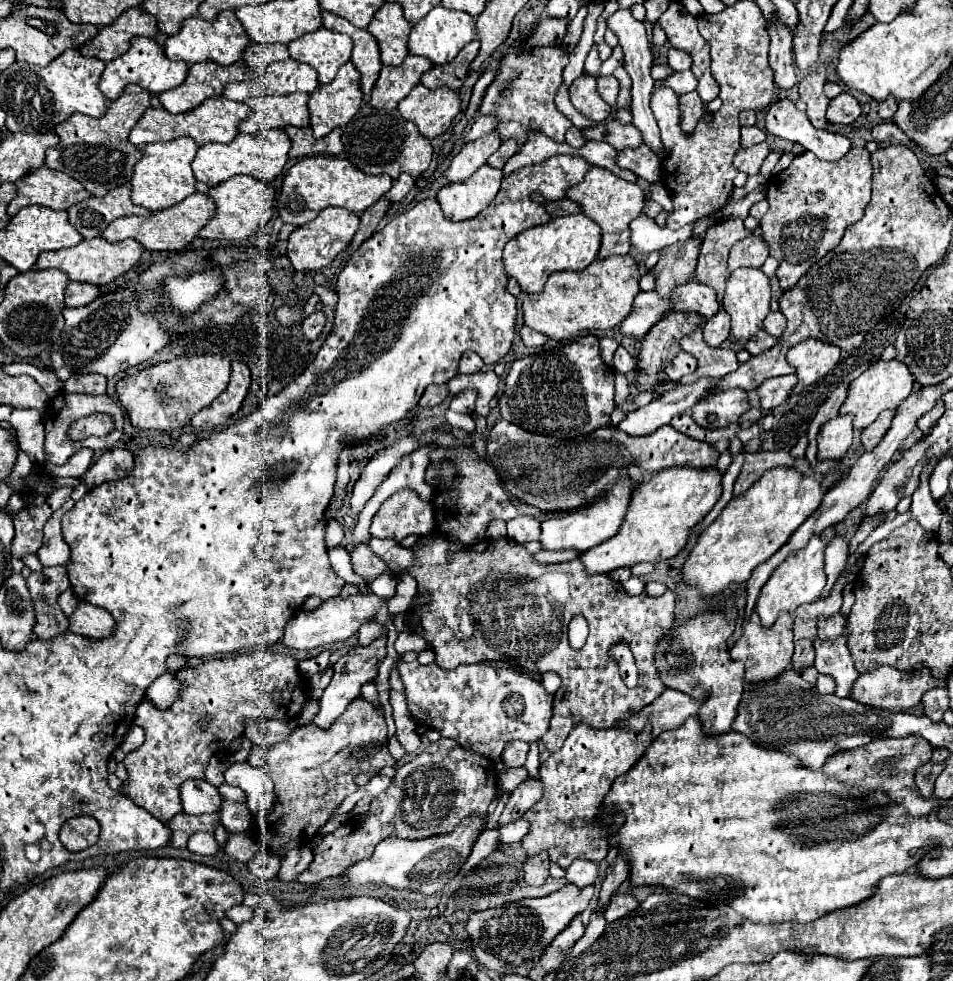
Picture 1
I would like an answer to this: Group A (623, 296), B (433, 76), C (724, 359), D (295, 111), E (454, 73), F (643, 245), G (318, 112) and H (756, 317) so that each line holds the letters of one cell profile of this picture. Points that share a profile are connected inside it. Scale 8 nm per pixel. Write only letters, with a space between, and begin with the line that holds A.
A
B E
C
D
F
G
H

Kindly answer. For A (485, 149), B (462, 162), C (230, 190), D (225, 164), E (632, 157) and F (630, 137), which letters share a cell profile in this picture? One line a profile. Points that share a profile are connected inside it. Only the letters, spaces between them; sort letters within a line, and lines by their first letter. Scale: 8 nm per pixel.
A B
C
D
E
F

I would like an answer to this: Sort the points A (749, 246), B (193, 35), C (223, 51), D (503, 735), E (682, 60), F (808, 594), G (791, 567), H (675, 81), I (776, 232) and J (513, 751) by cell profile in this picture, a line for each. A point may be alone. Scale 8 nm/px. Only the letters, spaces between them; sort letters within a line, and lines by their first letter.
A
B C
D
E
F G
H
I
J

